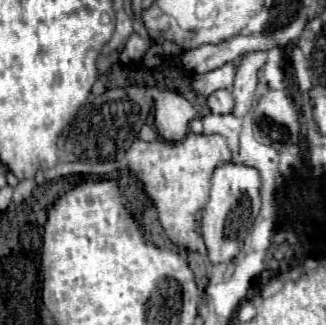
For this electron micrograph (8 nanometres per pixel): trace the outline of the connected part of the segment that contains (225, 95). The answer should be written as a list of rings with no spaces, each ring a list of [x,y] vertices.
[[[224,89],[224,91],[216,91],[208,97],[208,107],[212,109],[212,113],[230,113],[232,111],[232,97],[230,93]]]

